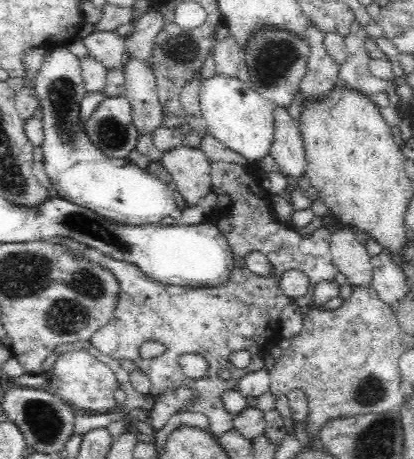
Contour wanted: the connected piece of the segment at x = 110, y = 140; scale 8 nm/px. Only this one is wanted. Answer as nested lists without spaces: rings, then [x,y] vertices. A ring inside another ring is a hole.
[[[105,95],[85,129],[91,144],[110,159],[126,158],[136,150],[139,141],[132,121],[132,106],[125,95]]]

